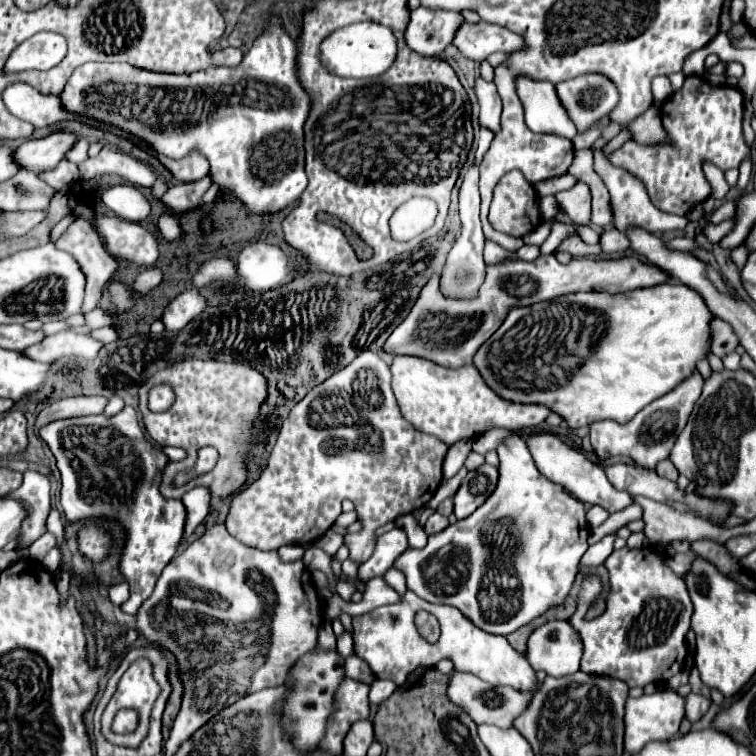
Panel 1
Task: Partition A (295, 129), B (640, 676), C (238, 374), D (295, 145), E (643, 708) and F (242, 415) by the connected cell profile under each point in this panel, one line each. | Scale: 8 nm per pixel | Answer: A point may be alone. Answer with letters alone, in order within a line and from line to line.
A D
B
C F
E

